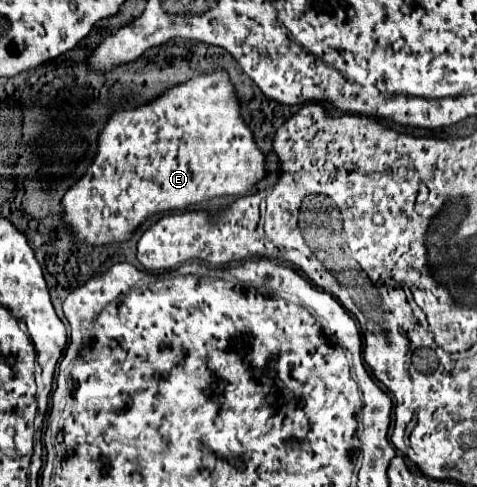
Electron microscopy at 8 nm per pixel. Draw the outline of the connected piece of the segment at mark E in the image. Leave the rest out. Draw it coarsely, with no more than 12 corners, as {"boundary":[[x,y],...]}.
{"boundary":[[224,70],[110,116],[62,198],[82,244],[244,196],[264,156]]}

